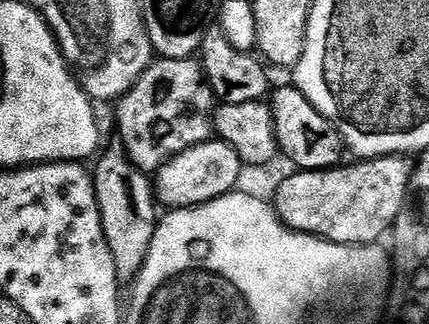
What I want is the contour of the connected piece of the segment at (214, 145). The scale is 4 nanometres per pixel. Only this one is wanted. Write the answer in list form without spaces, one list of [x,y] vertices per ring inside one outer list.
[[[212,138],[174,154],[157,172],[154,186],[163,207],[166,205],[170,210],[196,207],[235,191],[242,170],[244,163],[237,152],[223,140]]]

